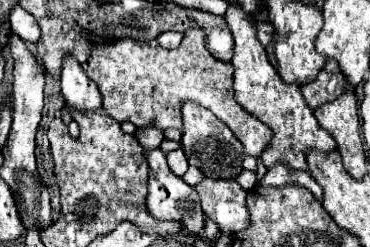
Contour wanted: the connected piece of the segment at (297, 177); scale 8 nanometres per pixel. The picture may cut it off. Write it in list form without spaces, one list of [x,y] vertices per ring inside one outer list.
[[[274,164],[266,170],[266,174],[260,178],[260,182],[256,184],[256,188],[264,186],[272,186],[272,188],[282,188],[288,184],[296,184],[296,186],[304,186],[308,188],[312,194],[316,194],[316,199],[322,201],[323,190],[316,184],[316,180],[304,172],[304,170],[294,170],[288,164]]]

